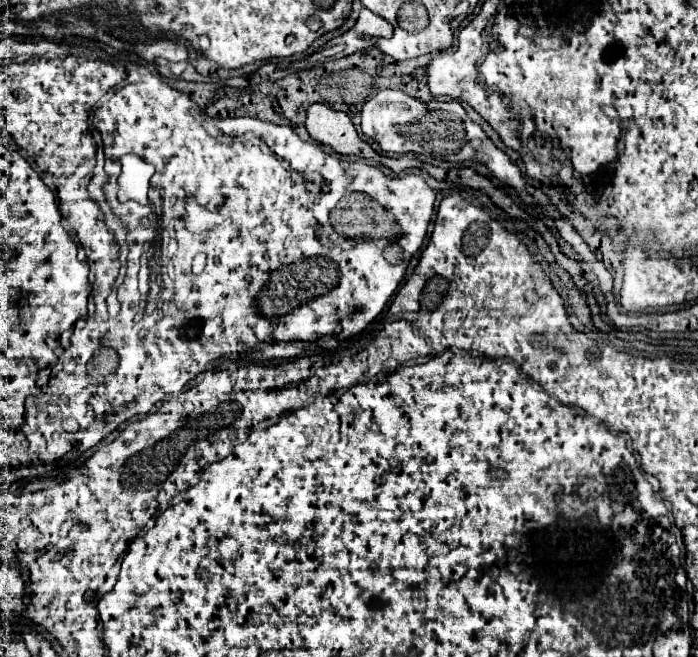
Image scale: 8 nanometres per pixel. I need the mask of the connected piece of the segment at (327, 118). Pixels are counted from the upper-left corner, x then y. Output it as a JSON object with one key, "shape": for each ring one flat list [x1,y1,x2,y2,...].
{"shape":[[314,103,308,109,306,129,312,139,328,145,340,155,356,155,374,161,380,159,380,155,368,143,360,141,354,123,342,111,334,111,322,103]]}

